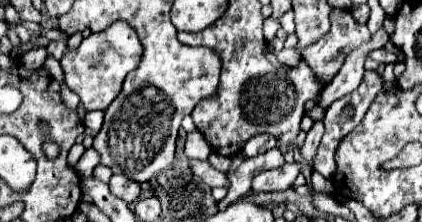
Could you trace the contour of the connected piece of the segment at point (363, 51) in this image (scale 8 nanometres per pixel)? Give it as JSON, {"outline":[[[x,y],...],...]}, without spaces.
{"outline":[[[382,27],[378,33],[372,35],[372,39],[370,39],[368,43],[363,44],[362,47],[356,49],[354,53],[350,53],[350,55],[346,57],[346,61],[344,61],[340,73],[324,87],[320,105],[322,105],[322,107],[328,107],[328,105],[334,103],[336,99],[340,99],[340,97],[352,93],[354,89],[358,89],[358,85],[360,85],[362,79],[364,79],[364,61],[366,61],[368,53],[374,51],[374,49],[384,47],[386,41],[388,41],[388,33],[386,33],[384,27]]]}

